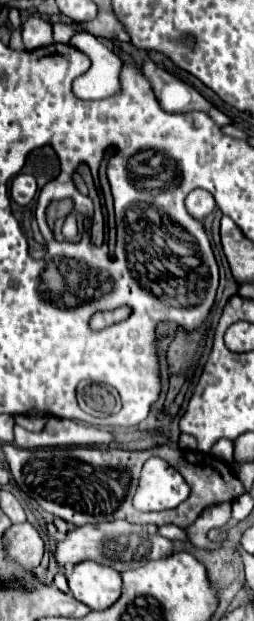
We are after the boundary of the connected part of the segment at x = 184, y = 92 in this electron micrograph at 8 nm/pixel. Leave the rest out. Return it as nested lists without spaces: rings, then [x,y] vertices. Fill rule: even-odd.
[[[146,60],[142,66],[144,76],[150,78],[152,88],[158,96],[160,106],[166,112],[188,112],[188,110],[202,110],[206,112],[218,126],[228,126],[232,124],[232,120],[220,112],[216,106],[212,106],[206,98],[202,98],[192,86],[184,84],[182,80],[178,80],[176,76],[168,74],[166,70],[158,68],[152,60]],[[188,106],[188,110],[186,110]]]

